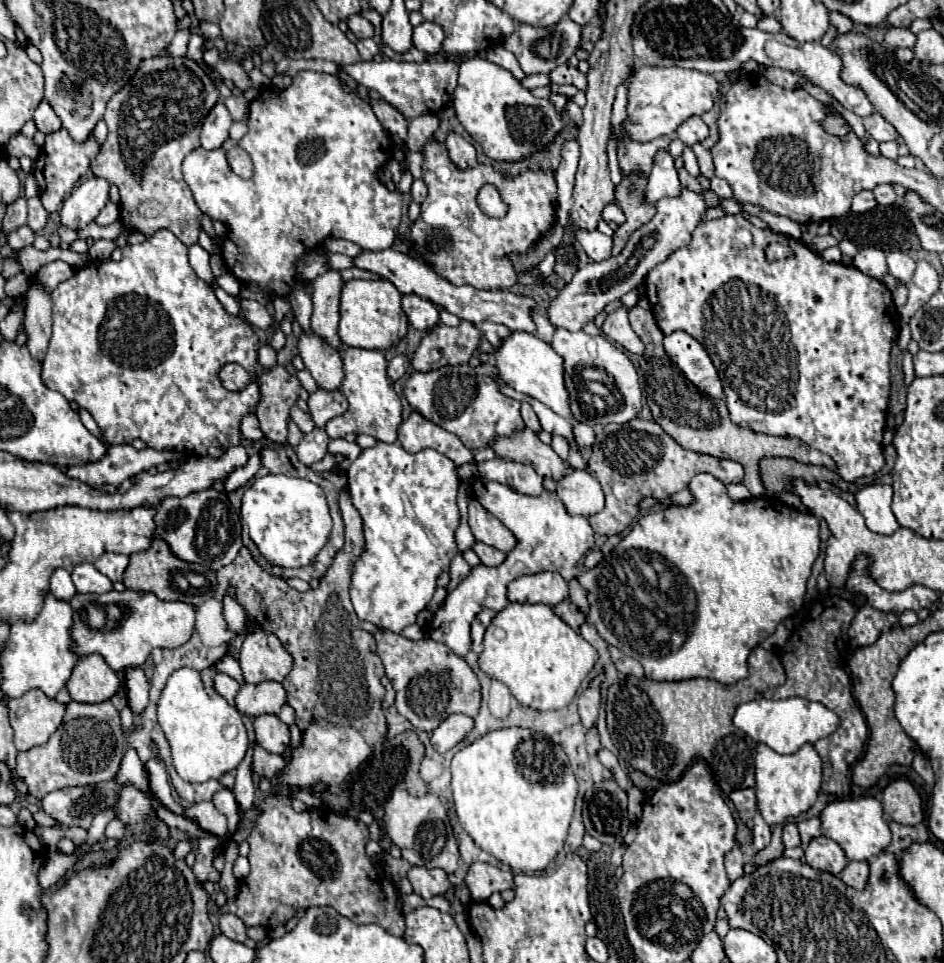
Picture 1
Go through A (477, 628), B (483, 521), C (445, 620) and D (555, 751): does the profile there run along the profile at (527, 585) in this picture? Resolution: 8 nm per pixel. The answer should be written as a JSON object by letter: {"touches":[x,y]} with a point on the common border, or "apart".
{"A":"apart","B":"apart","C":{"touches":[534,573]},"D":"apart"}

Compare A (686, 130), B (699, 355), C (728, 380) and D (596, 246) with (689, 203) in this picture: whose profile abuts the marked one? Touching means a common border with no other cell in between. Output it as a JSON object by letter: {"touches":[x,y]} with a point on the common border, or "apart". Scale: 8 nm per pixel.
{"A":"apart","B":"apart","C":{"touches":[671,252]},"D":{"touches":[601,261]}}

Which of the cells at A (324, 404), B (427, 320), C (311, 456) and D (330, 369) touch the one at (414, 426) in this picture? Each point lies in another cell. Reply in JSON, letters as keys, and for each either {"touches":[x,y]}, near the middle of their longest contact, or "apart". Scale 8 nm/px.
{"A":"apart","B":"apart","C":"apart","D":"apart"}

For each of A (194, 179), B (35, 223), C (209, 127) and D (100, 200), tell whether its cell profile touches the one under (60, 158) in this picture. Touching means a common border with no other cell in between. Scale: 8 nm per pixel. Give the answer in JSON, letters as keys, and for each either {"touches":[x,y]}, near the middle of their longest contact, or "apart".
{"A":"apart","B":{"touches":[43,206]},"C":"apart","D":{"touches":[72,189]}}

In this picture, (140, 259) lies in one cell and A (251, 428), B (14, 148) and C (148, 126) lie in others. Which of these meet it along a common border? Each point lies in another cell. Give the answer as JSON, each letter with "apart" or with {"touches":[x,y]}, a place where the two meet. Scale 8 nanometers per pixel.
{"A":{"touches":[241,424]},"B":"apart","C":{"touches":[173,235]}}

